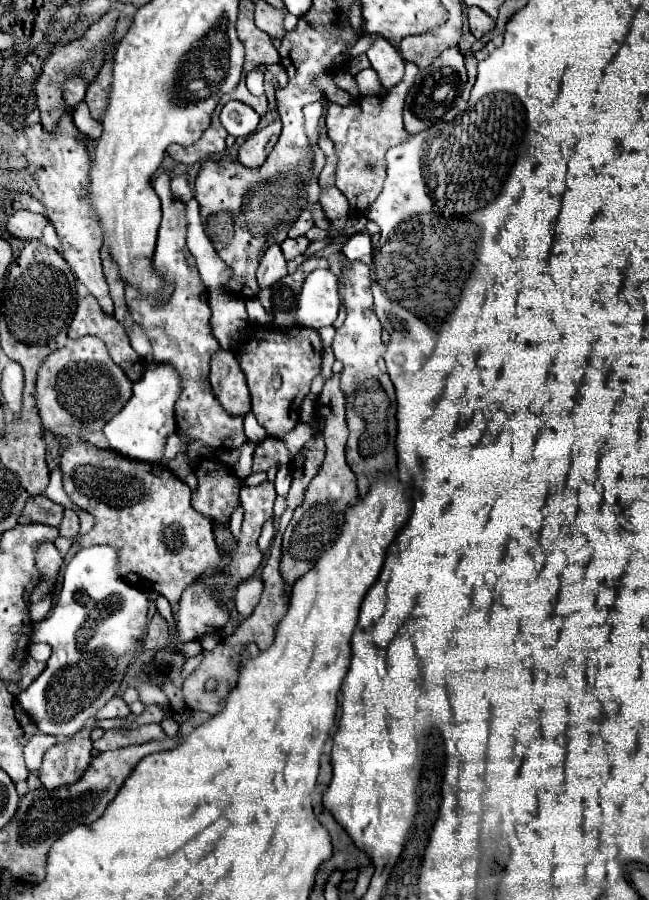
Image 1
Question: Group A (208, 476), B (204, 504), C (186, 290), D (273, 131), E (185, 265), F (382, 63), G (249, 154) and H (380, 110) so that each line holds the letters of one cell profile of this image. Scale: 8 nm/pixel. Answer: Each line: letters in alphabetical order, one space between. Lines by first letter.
A B
C E
D G
F
H

